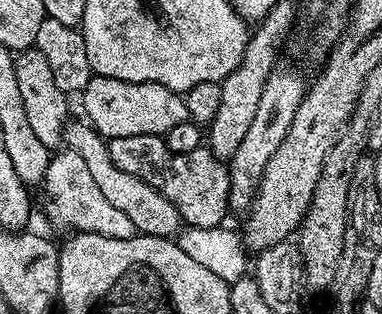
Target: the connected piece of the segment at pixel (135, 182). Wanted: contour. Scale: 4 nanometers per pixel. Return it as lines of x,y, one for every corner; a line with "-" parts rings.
68,120
63,129
64,146
76,151
77,155
80,155
81,159
88,164
89,172
92,173
97,187
100,188
101,195
117,208
117,211
124,212
133,223
136,232
142,236
165,238
174,236
180,230
181,218
173,203
165,199
156,188
149,187
135,175
130,175
129,172
117,167
109,156
107,141
90,124
80,121

